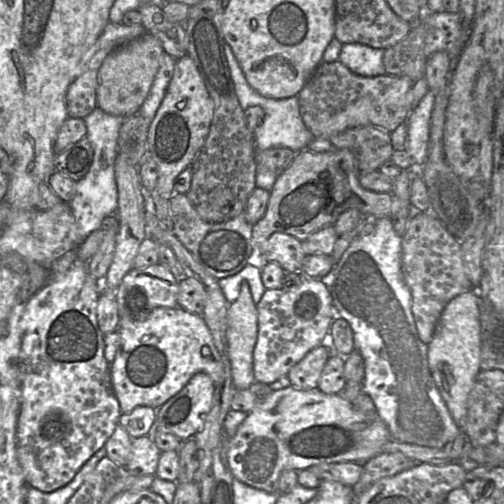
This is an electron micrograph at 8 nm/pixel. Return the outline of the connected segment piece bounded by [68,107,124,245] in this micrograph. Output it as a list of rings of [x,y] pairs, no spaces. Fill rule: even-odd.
[[[96,107],[84,117],[86,137],[93,149],[93,161],[88,173],[75,182],[75,194],[68,203],[78,226],[78,245],[93,231],[101,228],[102,221],[118,208],[118,189],[115,179],[115,160],[118,155],[119,129],[124,117],[106,113]]]

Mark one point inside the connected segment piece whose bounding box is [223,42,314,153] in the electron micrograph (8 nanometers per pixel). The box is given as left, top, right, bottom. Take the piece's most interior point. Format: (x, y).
(282, 126)

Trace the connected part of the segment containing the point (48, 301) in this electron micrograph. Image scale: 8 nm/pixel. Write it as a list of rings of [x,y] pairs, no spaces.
[[[76,260],[64,273],[33,294],[19,321],[20,412],[16,430],[16,453],[29,487],[43,492],[69,483],[89,458],[102,448],[115,431],[122,414],[113,391],[110,363],[104,356],[104,334],[97,320],[102,280],[90,276],[87,262]]]

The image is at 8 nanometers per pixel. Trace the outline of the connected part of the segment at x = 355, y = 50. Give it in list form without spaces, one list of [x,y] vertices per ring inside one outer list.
[[[342,44],[339,59],[353,73],[372,77],[384,75],[383,49],[373,48],[365,44]]]

